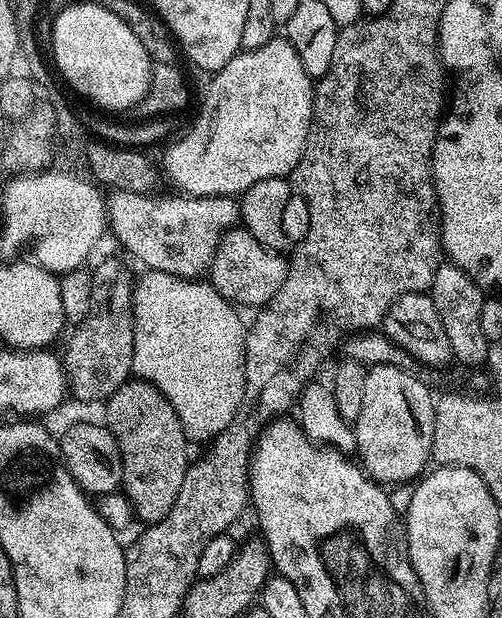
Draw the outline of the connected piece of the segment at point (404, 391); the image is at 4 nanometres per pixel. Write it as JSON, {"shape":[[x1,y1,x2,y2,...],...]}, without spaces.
{"shape":[[372,365,367,370,361,411,353,423,355,453,363,472,384,487,414,482,433,457,436,398,417,378,415,373,389,365]]}

